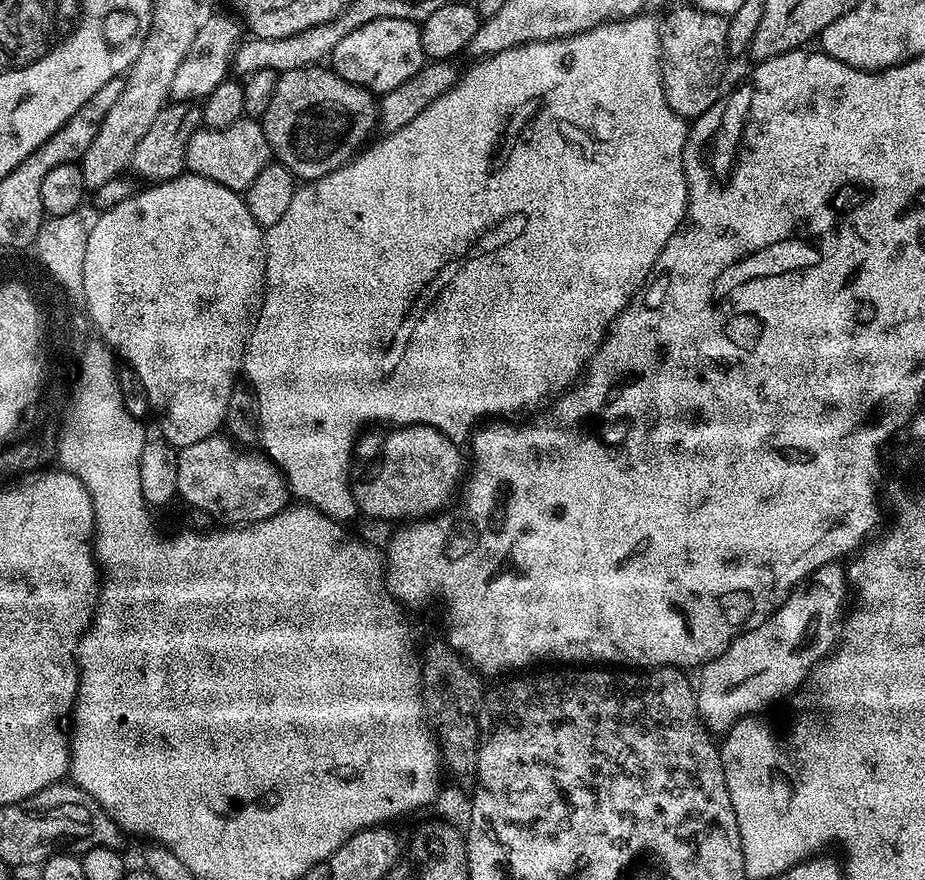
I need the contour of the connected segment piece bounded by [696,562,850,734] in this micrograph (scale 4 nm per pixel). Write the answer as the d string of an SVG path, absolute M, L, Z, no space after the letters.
M843 563L818 566L762 626L740 633L721 656L699 669L696 701L700 717L713 733L727 734L744 716L763 713L767 704L790 695L807 681L812 669L837 643L838 625L845 611L844 595L849 592Z

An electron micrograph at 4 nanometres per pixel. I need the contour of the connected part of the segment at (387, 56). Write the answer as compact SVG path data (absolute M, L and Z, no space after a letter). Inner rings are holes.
M378 18L374 22L366 22L366 26L358 26L358 30L346 34L346 38L334 46L330 57L332 71L346 82L373 94L383 94L394 90L394 86L402 86L402 82L414 78L425 63L420 24L402 18Z

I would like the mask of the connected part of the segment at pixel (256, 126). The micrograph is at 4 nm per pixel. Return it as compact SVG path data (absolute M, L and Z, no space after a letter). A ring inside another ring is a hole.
M242 118L229 128L197 128L186 146L184 162L191 175L213 180L243 194L252 185L254 178L270 163L270 149L263 127L255 119Z

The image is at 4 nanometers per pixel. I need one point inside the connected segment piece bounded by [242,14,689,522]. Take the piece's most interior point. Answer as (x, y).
(473, 262)

